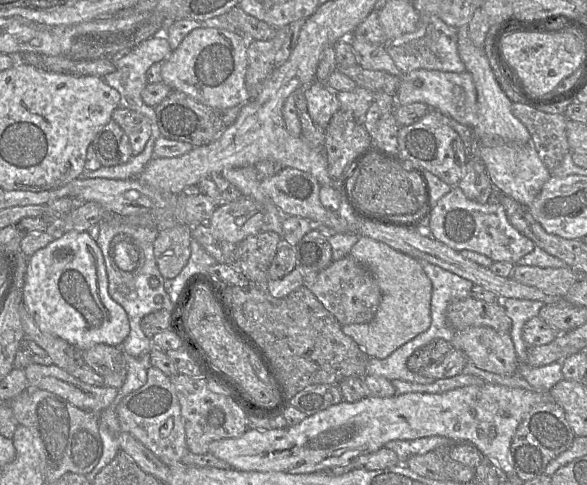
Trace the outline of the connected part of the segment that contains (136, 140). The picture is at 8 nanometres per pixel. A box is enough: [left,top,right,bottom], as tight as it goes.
[112,107,151,155]

